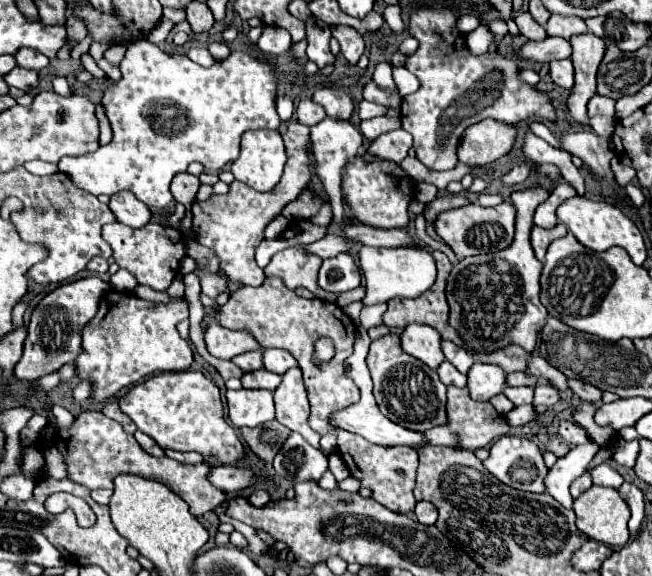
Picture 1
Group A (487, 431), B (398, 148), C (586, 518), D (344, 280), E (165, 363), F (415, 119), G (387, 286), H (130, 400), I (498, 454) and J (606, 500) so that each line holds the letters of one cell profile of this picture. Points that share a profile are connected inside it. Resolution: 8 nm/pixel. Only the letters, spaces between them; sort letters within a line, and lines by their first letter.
A
B
C J
D
E
F
G
H
I

